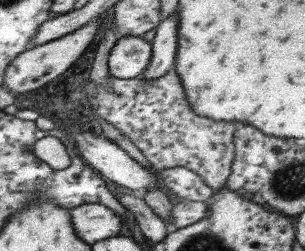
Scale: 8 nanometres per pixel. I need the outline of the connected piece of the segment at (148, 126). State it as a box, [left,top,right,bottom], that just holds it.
[91,65,239,191]

